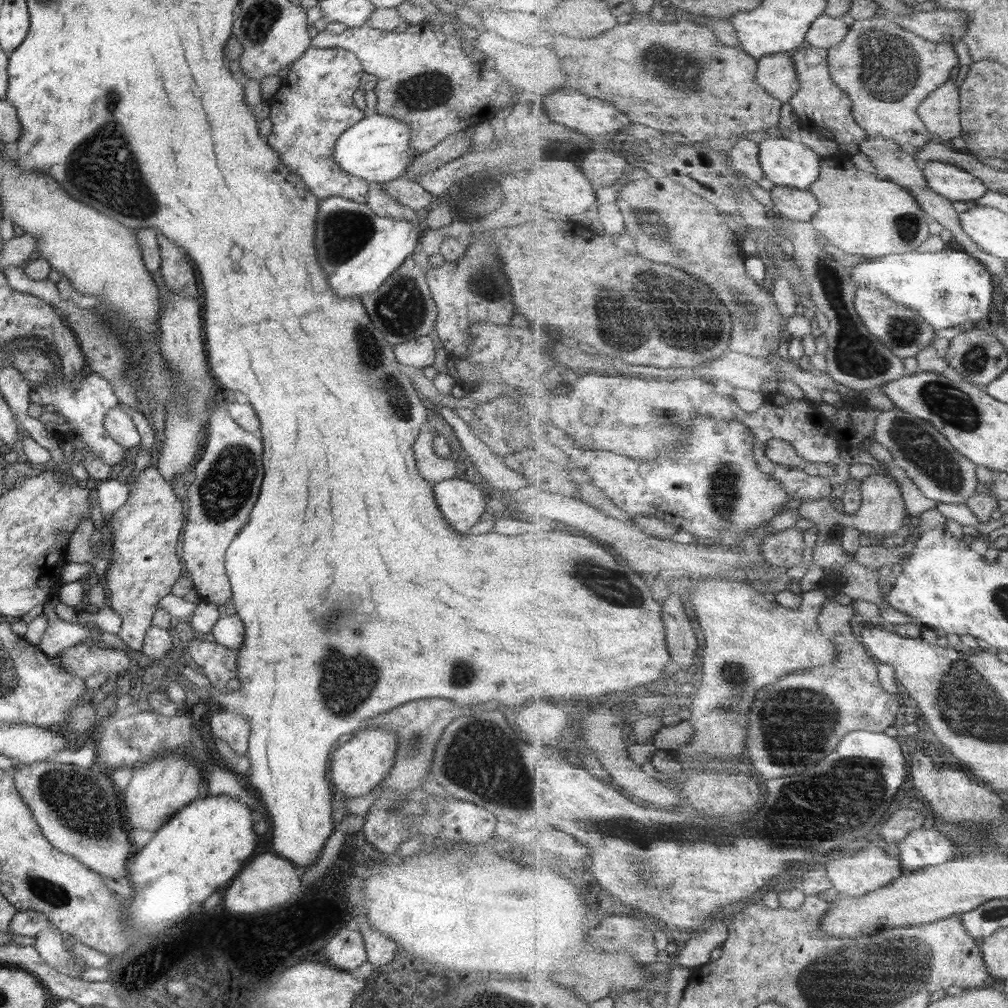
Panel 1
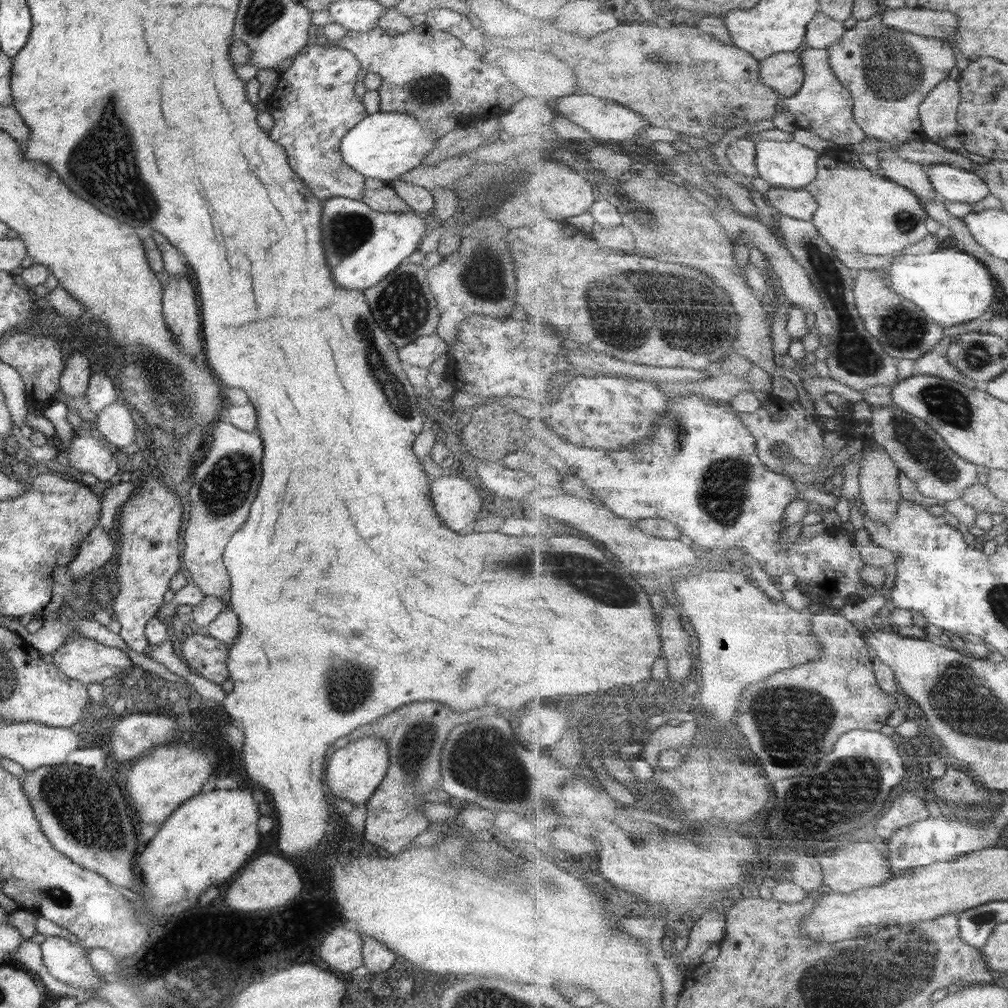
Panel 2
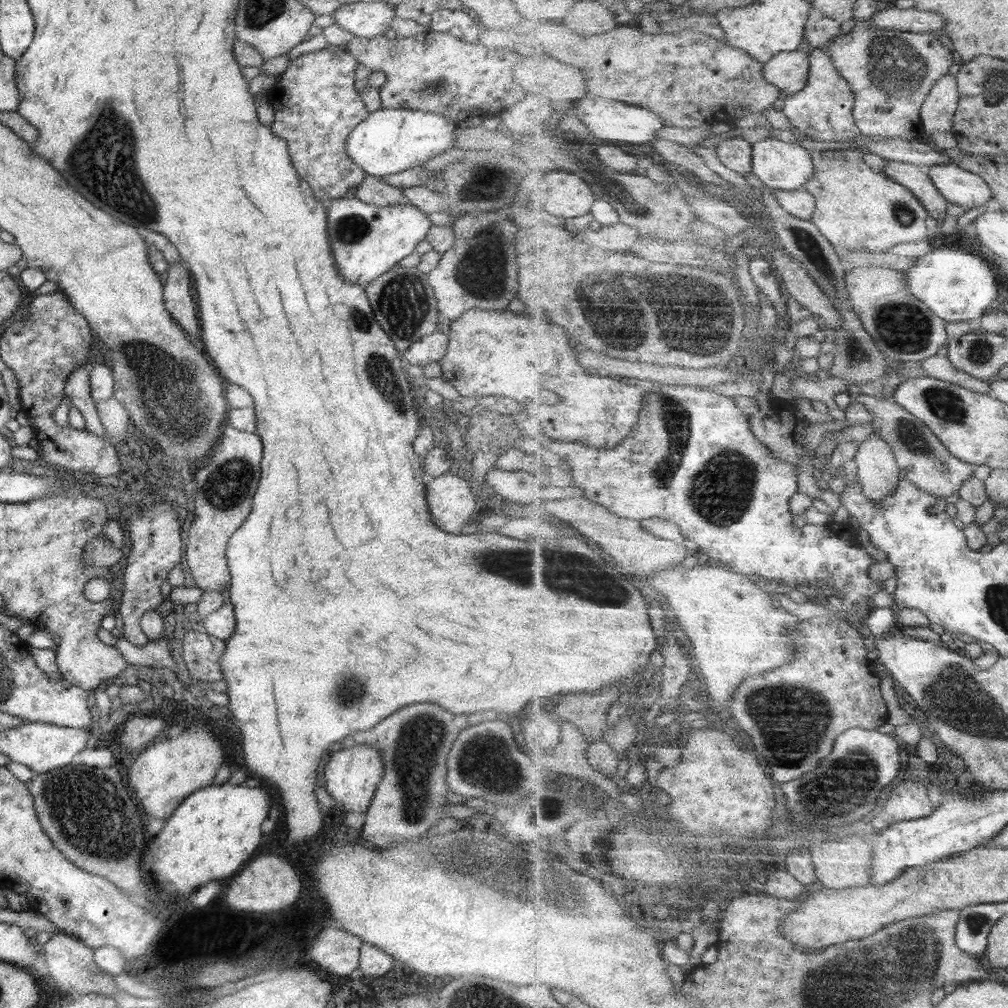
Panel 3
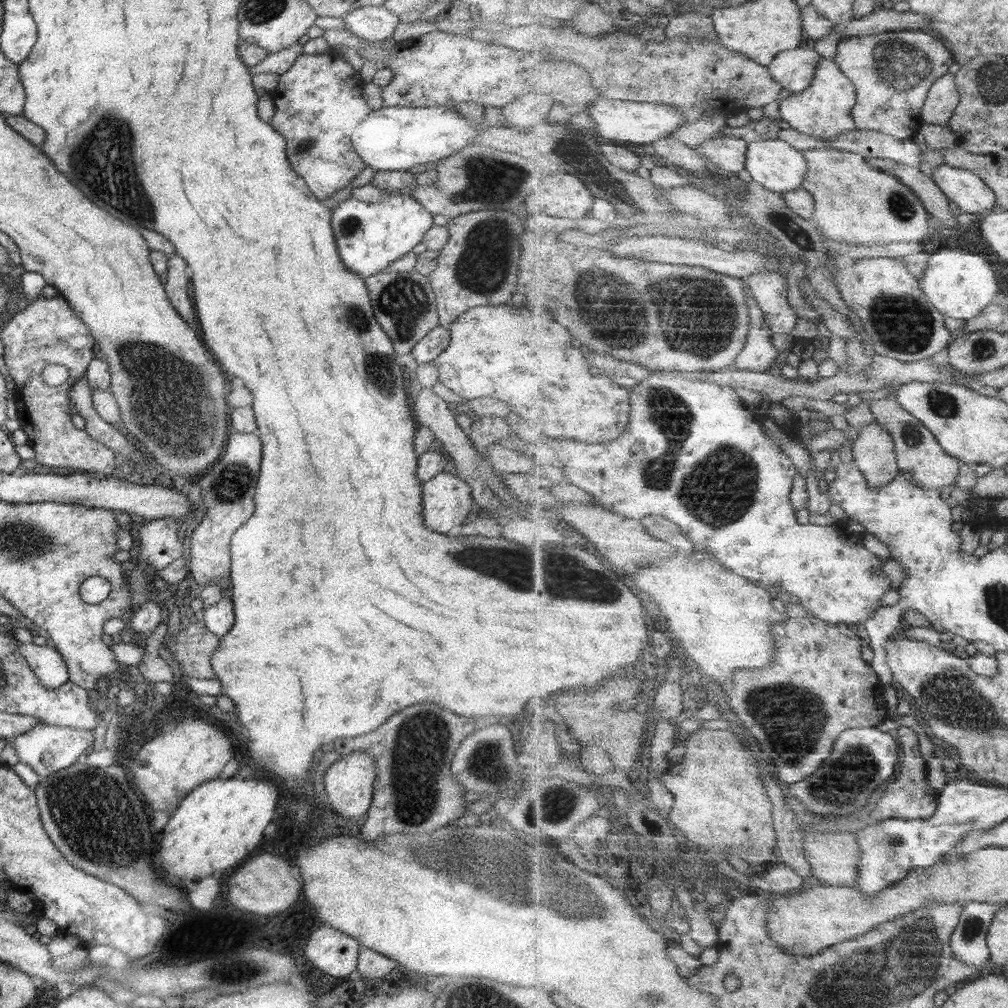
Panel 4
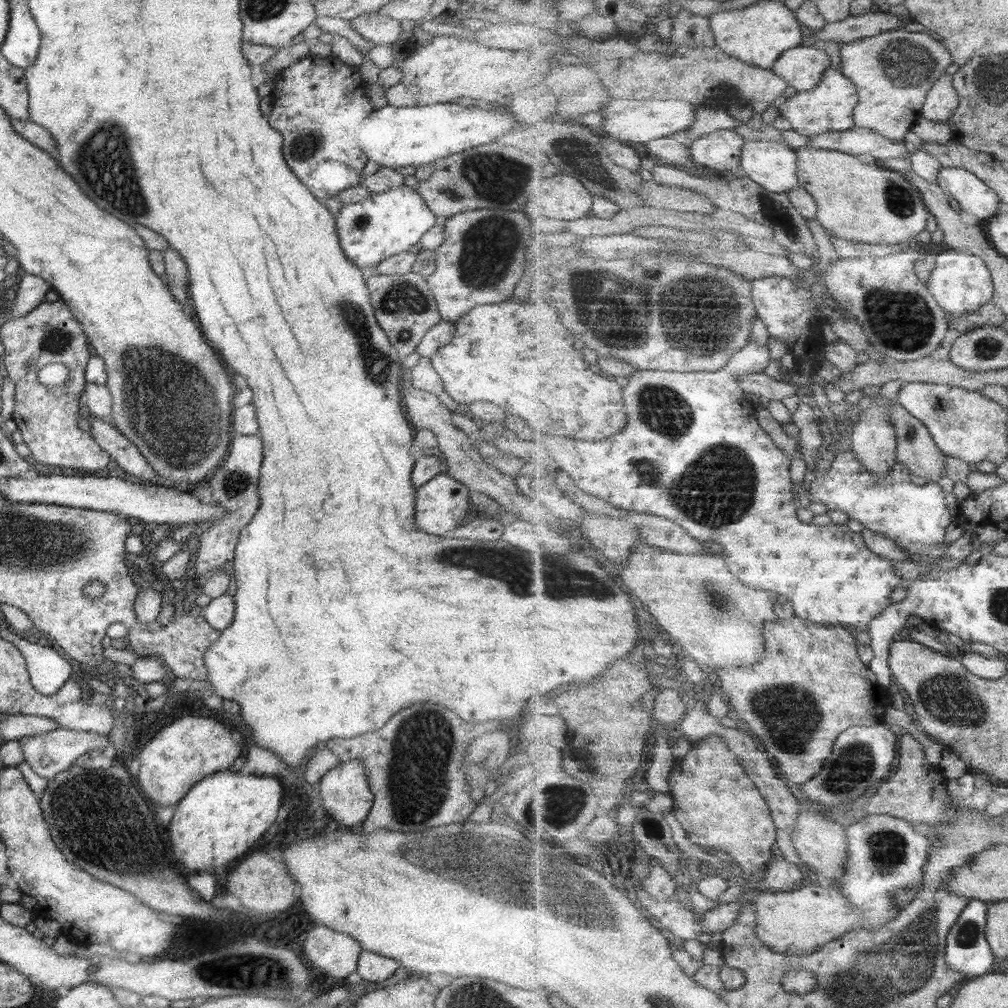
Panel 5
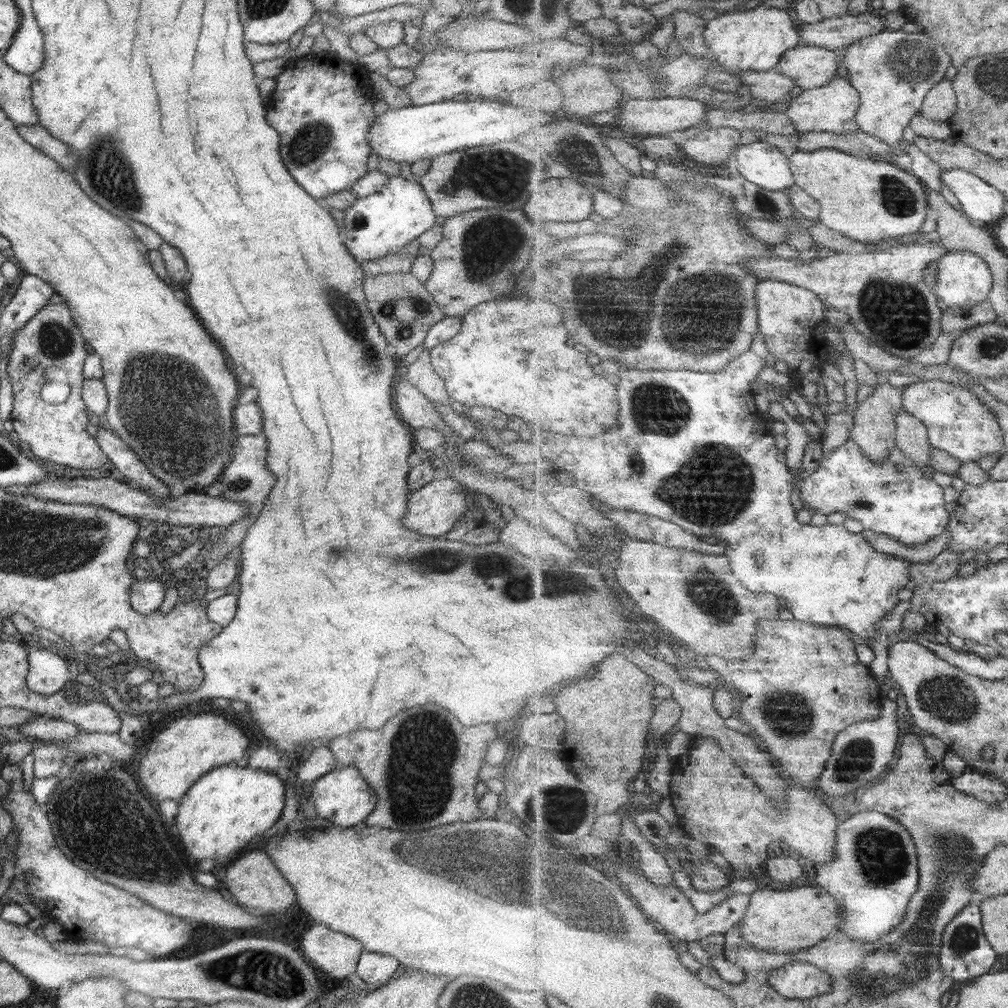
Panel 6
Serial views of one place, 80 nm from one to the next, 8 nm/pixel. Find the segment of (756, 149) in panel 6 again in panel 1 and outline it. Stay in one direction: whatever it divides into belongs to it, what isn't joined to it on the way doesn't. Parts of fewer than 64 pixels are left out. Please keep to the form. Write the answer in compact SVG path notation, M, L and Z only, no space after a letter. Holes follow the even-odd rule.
M795 136L768 138L759 143L762 170L775 185L809 190L822 174L822 159Z

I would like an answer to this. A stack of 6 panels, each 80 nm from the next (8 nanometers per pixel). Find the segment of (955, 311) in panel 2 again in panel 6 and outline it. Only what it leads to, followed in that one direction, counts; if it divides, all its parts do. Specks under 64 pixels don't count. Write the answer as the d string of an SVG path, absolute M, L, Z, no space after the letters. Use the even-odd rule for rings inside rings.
M950 251L942 259L938 260L938 281L934 286L934 292L938 300L942 300L944 306L968 306L973 308L989 299L994 287L994 276L990 265L982 257L973 252Z

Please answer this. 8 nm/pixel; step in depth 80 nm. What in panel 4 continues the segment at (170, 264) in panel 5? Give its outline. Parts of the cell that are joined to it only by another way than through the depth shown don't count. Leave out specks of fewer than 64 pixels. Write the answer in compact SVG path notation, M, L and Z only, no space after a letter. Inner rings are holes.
M176 253L169 256L165 271L164 293L170 302L171 308L193 329L196 329L194 304L191 304L187 288L187 265Z

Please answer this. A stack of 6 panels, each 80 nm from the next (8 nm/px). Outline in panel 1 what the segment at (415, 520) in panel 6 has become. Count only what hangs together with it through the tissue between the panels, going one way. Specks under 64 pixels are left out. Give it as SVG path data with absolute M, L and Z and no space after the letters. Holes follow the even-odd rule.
M449 478L432 485L435 504L455 532L466 534L485 507L482 491L465 480Z

